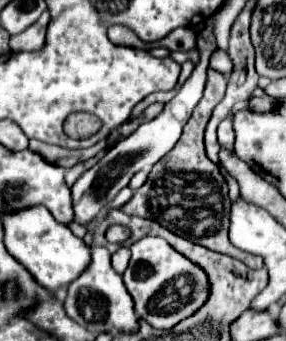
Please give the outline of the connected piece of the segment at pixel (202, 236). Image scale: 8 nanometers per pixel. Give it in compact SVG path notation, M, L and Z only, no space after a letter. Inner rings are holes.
M209 68L205 94L203 94L201 102L195 106L193 116L189 118L189 122L183 130L183 136L179 138L179 142L175 144L171 154L167 154L163 160L159 160L155 164L155 168L149 174L149 180L135 192L133 204L123 206L123 212L151 218L151 220L163 224L165 228L169 228L171 232L179 234L181 238L187 238L187 240L201 244L209 250L239 258L251 270L259 270L259 268L263 268L263 258L247 254L243 250L237 250L235 246L231 246L231 242L227 238L229 208L231 208L231 200L227 194L227 182L221 176L219 168L205 156L205 146L203 146L205 126L211 118L213 108L223 100L225 86L227 86L225 76L221 72ZM177 176L205 176L205 178L177 178Z

